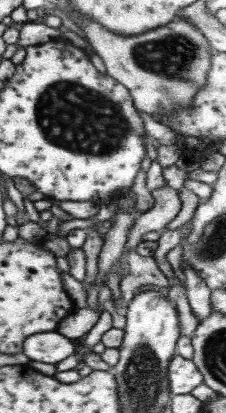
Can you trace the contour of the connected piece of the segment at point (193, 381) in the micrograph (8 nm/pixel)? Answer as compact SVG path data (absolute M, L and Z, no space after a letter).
M176 353L169 359L166 371L171 396L190 394L190 391L202 383L202 374L193 361Z

